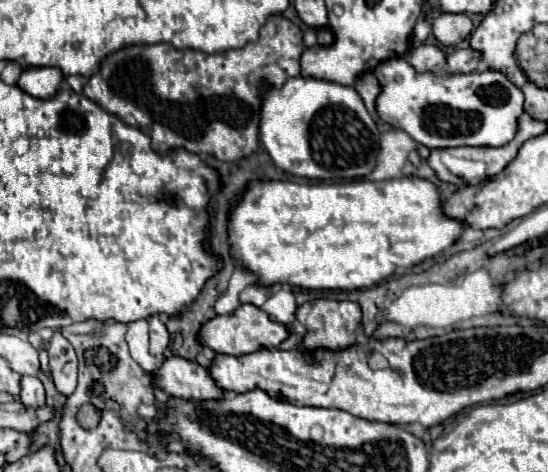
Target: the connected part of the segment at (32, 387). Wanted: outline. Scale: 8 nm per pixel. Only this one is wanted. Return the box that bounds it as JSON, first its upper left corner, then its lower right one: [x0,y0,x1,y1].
[21,375,45,407]

